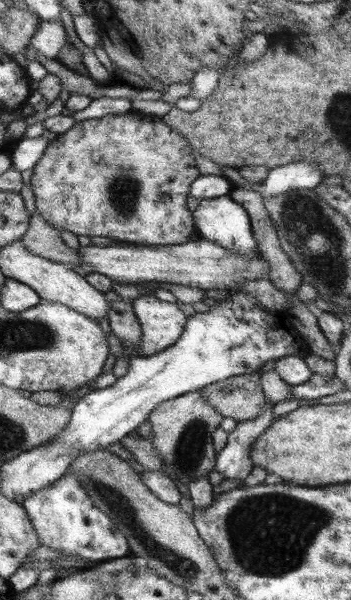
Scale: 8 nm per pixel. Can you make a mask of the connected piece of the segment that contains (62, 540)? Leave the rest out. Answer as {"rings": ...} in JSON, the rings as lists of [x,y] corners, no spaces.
{"rings":[[[67,472],[66,477],[47,488],[31,492],[31,496],[27,496],[22,505],[33,524],[32,528],[40,546],[63,552],[63,558],[72,556],[100,564],[113,558],[131,555],[127,540],[117,529],[115,521],[91,502],[91,496],[72,473]]]}

